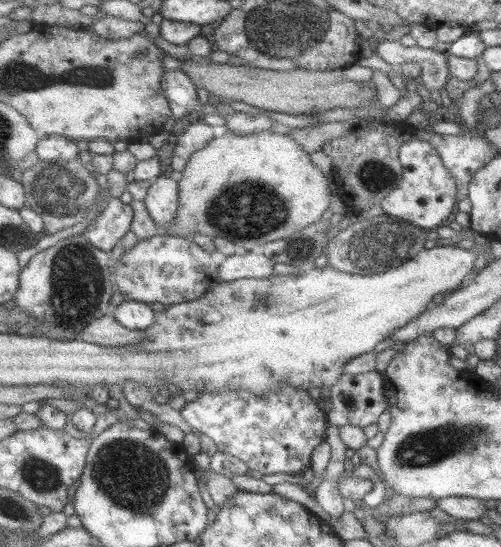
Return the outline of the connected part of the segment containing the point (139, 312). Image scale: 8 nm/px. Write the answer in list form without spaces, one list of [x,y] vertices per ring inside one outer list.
[[[125,299],[117,307],[112,308],[115,319],[131,330],[146,331],[157,321],[157,313],[148,303]]]

